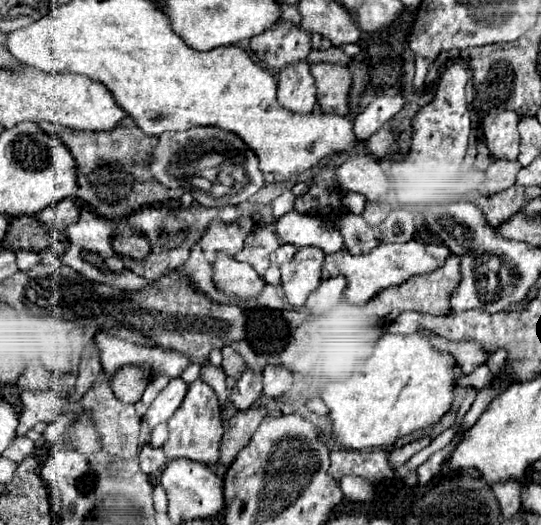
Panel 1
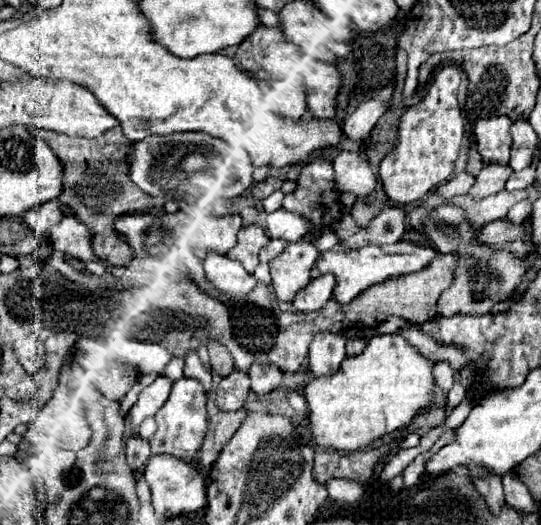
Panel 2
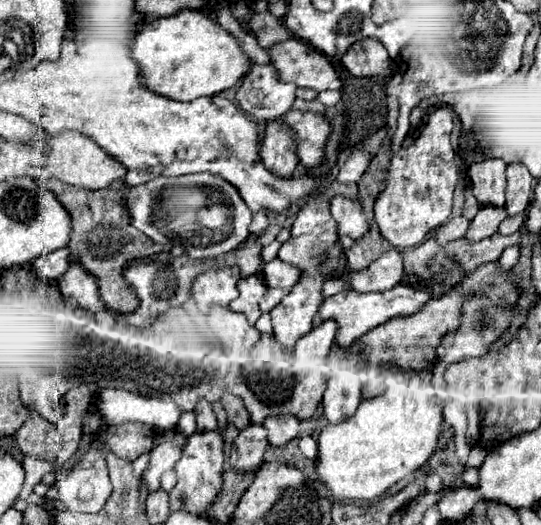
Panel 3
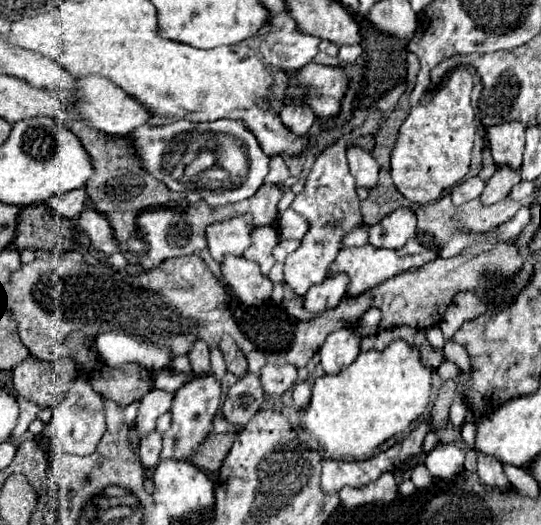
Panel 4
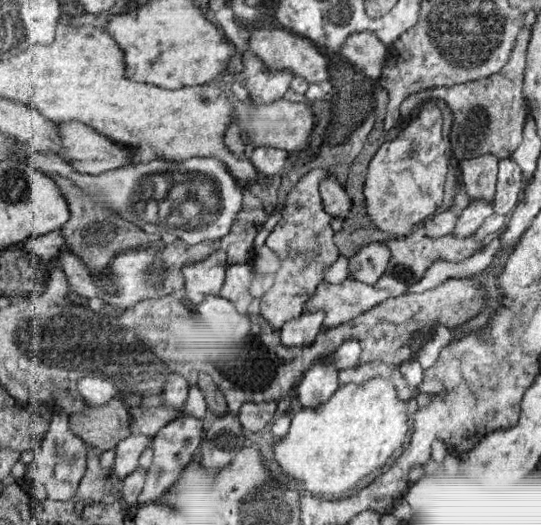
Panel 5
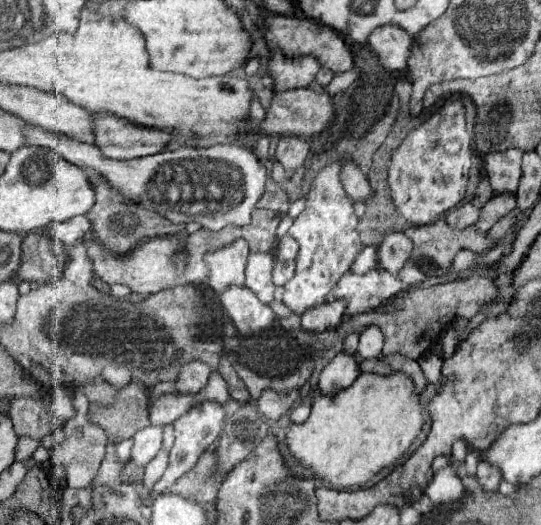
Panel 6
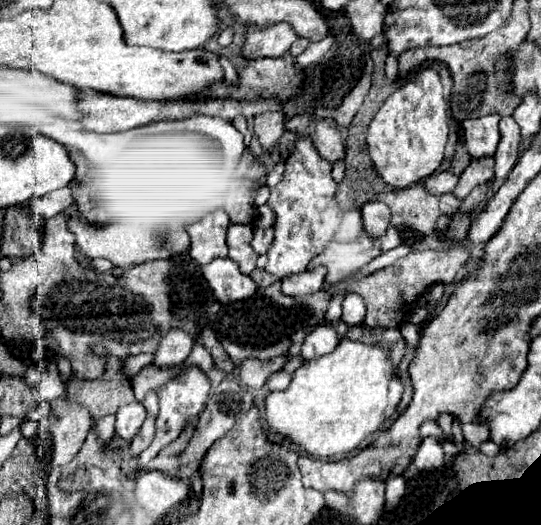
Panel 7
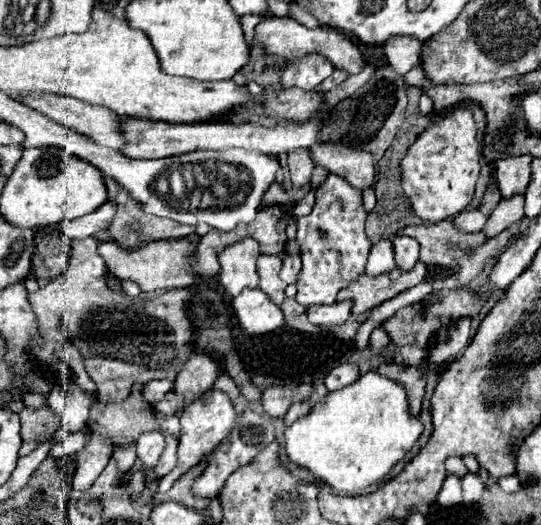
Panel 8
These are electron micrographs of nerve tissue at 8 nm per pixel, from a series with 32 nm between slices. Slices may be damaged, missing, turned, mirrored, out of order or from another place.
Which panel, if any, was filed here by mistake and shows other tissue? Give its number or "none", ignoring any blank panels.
none

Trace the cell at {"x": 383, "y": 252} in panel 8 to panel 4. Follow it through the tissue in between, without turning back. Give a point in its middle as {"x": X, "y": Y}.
{"x": 359, "y": 238}

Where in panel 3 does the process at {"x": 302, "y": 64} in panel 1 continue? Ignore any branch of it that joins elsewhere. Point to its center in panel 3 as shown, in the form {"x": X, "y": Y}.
{"x": 278, "y": 152}

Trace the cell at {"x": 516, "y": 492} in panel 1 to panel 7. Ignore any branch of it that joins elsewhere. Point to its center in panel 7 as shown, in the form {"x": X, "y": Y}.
{"x": 480, "y": 348}

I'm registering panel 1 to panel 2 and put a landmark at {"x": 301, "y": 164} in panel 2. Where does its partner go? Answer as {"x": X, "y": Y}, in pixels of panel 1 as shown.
{"x": 310, "y": 165}

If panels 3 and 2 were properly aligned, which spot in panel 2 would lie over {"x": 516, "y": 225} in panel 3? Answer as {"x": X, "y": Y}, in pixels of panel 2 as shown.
{"x": 519, "y": 186}

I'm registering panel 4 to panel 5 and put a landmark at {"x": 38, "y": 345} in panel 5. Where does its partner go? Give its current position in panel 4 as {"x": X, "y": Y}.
{"x": 60, "y": 301}

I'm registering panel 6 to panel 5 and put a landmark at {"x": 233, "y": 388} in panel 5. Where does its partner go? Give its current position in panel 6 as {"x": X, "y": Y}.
{"x": 254, "y": 376}

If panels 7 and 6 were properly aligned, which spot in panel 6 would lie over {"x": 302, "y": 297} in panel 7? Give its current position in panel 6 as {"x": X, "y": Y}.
{"x": 320, "y": 328}

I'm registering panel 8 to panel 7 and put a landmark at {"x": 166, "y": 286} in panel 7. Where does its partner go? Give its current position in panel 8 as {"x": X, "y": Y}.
{"x": 193, "y": 313}

